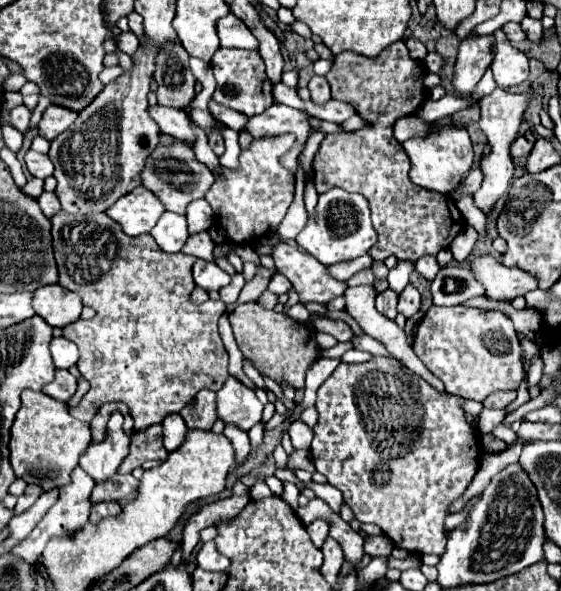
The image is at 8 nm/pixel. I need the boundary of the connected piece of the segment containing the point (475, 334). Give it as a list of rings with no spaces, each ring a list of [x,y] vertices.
[[[431,306],[423,320],[417,326],[417,338],[413,342],[413,350],[419,360],[435,374],[449,394],[463,396],[467,400],[481,402],[489,394],[497,390],[517,390],[523,382],[523,364],[521,364],[521,346],[513,322],[509,316],[497,310],[475,310],[463,306]]]

